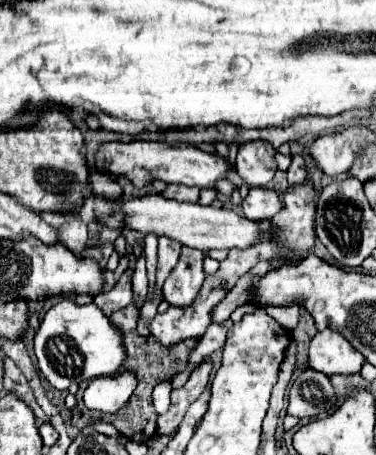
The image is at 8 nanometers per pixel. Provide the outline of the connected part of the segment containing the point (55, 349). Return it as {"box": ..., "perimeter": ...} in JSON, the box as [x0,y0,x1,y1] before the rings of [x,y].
{"box":[34,298,128,390],"perimeter":[[[70,298],[60,300],[46,312],[34,336],[34,352],[40,372],[58,390],[66,390],[74,382],[80,384],[102,376],[116,376],[128,358],[124,336],[110,318],[94,302],[76,306]]]}

